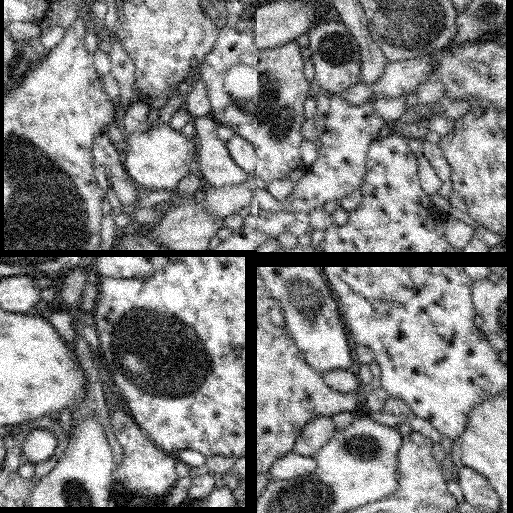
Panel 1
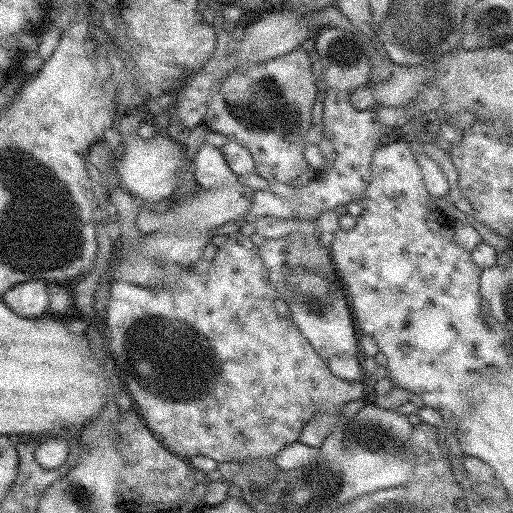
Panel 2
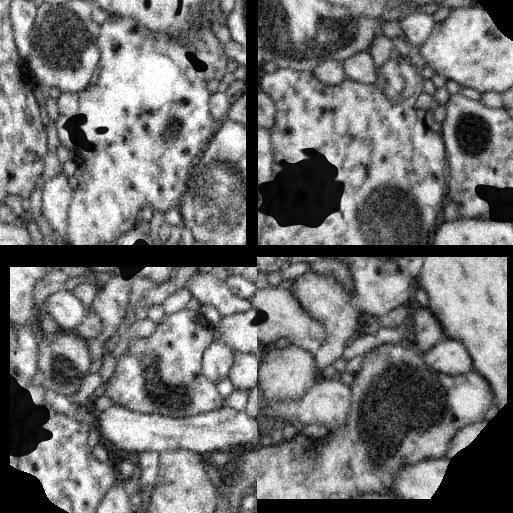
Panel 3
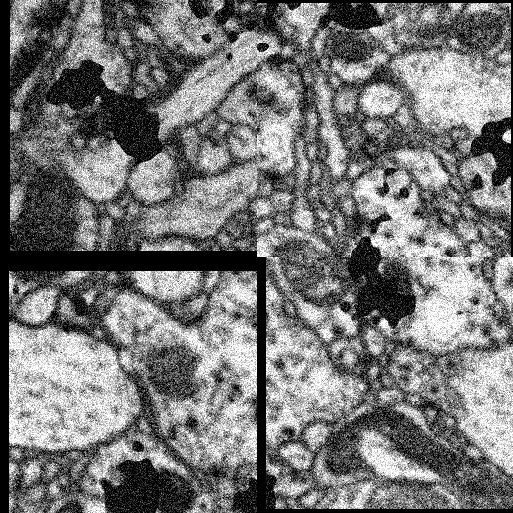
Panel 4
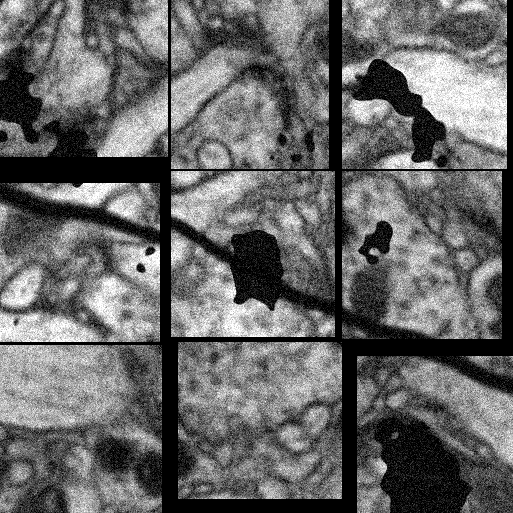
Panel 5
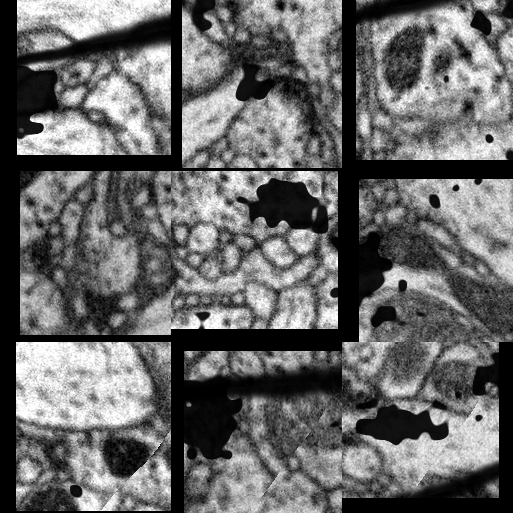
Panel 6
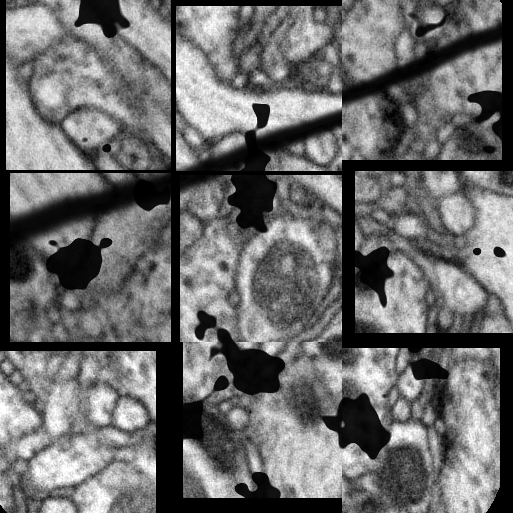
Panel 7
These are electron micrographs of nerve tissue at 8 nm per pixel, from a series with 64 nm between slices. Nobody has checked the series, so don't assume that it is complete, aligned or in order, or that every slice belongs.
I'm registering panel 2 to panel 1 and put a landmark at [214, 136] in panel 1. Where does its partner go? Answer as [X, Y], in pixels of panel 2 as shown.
[210, 143]

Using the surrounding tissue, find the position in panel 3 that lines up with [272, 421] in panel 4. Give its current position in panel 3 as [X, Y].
[360, 111]

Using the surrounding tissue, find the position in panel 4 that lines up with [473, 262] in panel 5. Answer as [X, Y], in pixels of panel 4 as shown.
[487, 255]

